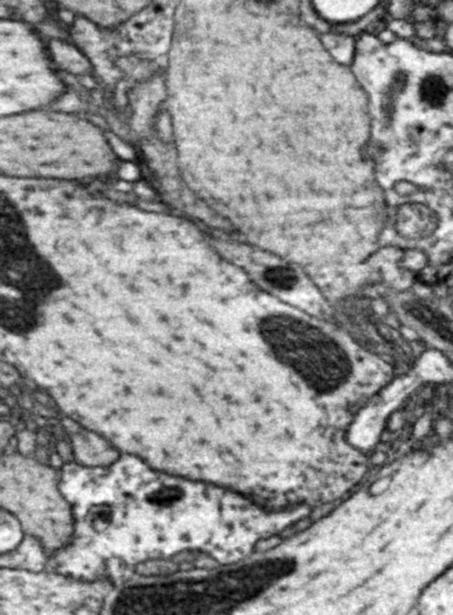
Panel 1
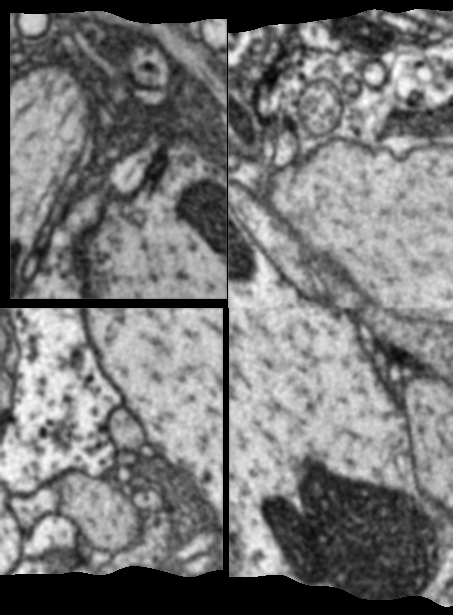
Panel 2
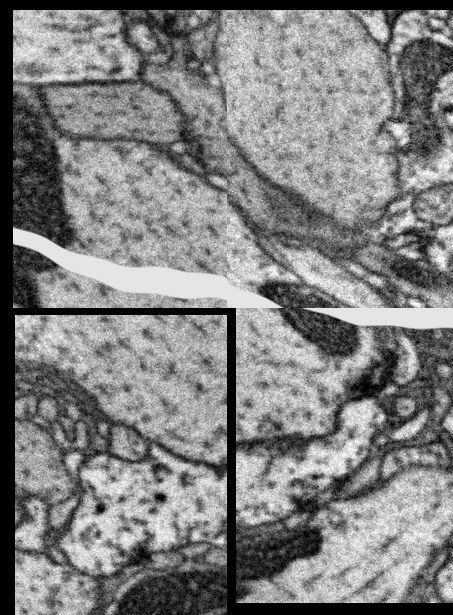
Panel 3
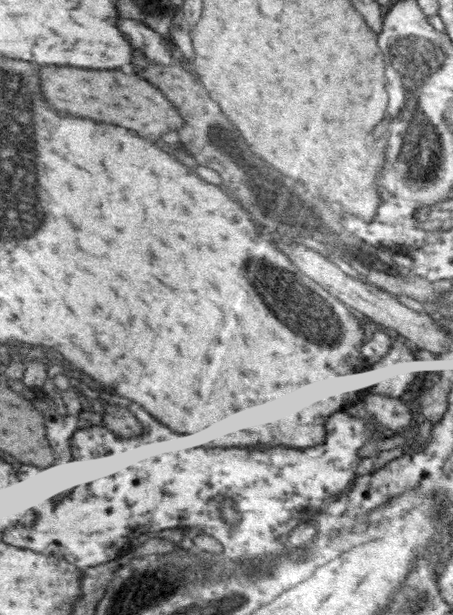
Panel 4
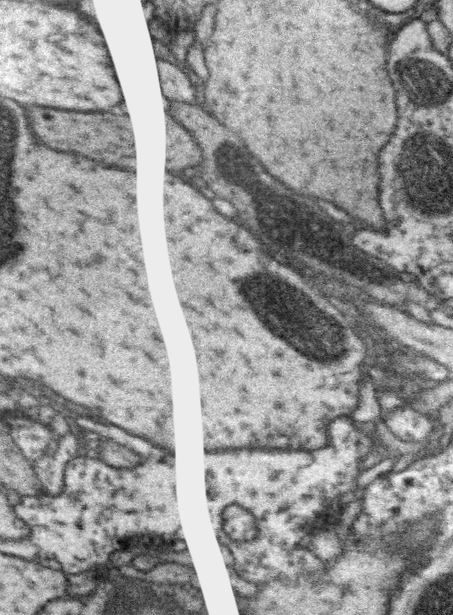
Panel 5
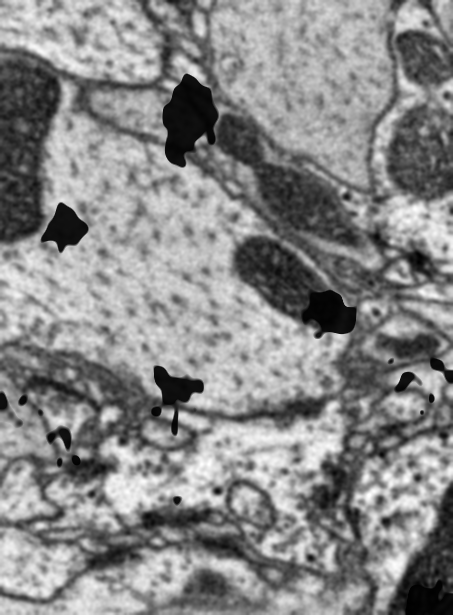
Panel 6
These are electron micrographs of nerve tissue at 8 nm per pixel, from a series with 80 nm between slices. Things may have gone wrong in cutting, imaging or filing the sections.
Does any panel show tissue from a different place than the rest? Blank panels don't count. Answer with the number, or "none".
none

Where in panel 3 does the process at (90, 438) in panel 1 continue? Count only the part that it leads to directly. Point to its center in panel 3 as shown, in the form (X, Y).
(123, 443)

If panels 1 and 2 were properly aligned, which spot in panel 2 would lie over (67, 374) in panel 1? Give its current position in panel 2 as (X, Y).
(207, 454)

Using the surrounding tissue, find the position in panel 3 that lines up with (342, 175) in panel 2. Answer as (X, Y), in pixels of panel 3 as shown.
(372, 185)

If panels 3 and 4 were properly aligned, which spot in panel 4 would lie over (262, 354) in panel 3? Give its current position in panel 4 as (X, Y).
(252, 350)

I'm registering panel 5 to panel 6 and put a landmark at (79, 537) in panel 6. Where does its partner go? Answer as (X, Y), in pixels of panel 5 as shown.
(52, 561)

